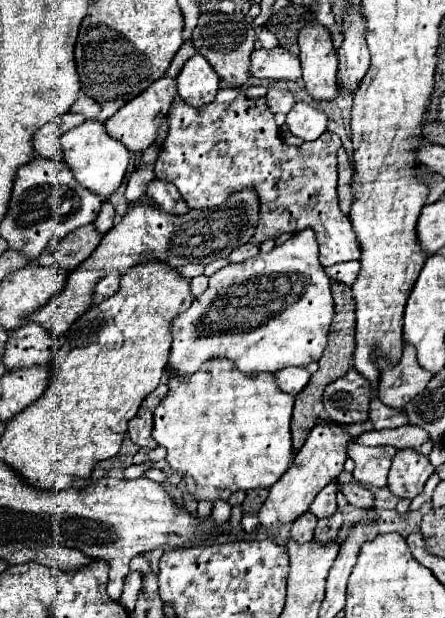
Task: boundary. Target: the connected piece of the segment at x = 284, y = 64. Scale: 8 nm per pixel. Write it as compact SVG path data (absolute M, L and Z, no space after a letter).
M257 49L251 55L251 75L259 79L287 79L295 81L301 77L301 63L287 49Z

